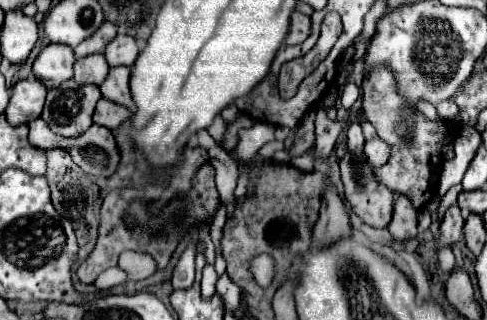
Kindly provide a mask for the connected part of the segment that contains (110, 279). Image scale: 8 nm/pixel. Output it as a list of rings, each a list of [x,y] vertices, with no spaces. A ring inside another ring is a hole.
[[[113,266],[113,268],[109,268],[107,272],[103,272],[103,274],[95,280],[95,286],[99,286],[99,288],[109,288],[109,286],[125,284],[125,280],[127,280],[127,272],[121,270],[119,266]]]

